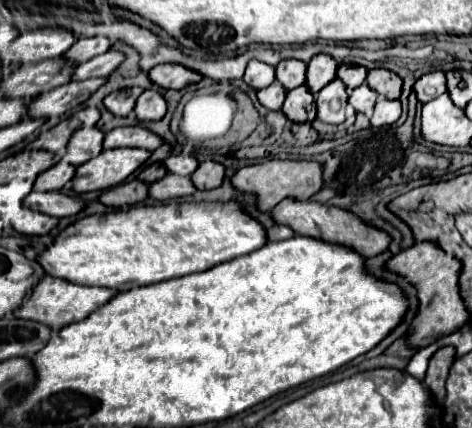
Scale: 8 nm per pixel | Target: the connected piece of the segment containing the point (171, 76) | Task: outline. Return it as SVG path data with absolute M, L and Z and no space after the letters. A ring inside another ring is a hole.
M164 63L164 65L156 65L150 69L148 77L166 89L182 89L188 83L198 83L200 81L200 73L196 73L194 69L188 69L184 65L178 63Z

